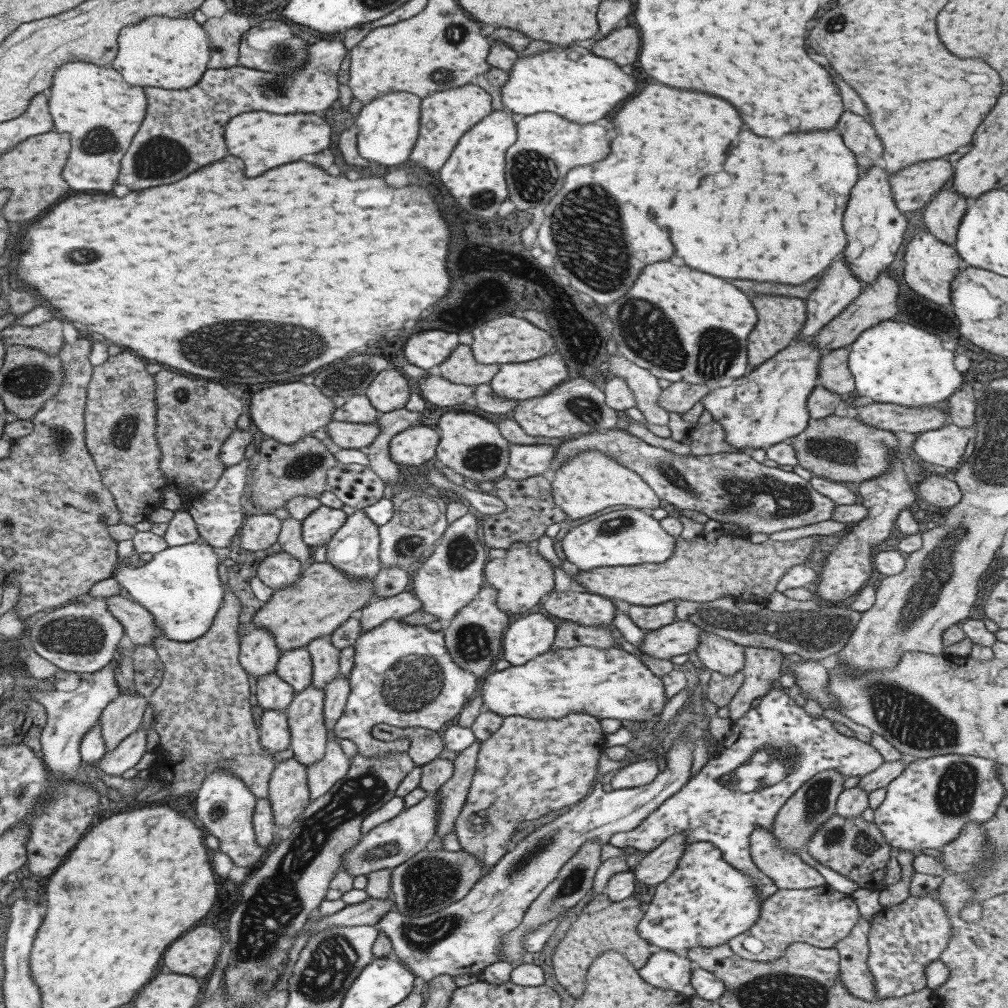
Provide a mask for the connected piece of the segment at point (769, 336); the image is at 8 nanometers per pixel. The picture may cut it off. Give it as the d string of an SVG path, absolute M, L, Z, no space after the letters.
M763 292L755 293L750 301L756 312L756 323L747 335L746 362L755 368L794 340L805 321L806 304L804 299L797 297L766 295Z

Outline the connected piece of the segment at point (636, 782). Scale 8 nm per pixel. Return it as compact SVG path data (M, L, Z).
M641 760L615 770L609 784L615 790L639 787L650 783L657 773L659 770L654 760Z

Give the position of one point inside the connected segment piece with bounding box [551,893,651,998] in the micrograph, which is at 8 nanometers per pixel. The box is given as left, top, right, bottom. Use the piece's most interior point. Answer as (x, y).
(602, 925)

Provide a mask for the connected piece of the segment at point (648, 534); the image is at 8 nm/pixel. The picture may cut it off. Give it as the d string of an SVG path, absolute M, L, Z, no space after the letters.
M617 508L587 520L569 530L561 540L561 552L566 565L574 570L593 570L603 567L632 567L643 563L661 563L673 553L676 538L665 532L649 511Z

